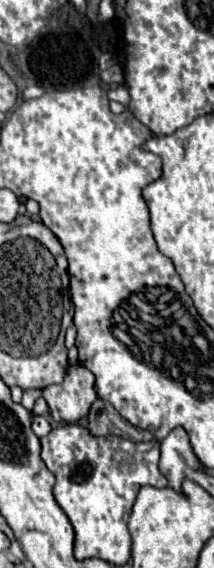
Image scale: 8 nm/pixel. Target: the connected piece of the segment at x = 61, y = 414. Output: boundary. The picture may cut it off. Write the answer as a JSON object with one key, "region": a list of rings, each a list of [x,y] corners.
{"region":[[[80,364],[70,366],[62,384],[48,386],[44,390],[44,398],[54,422],[78,422],[88,416],[88,408],[98,398],[92,384],[92,372]]]}

